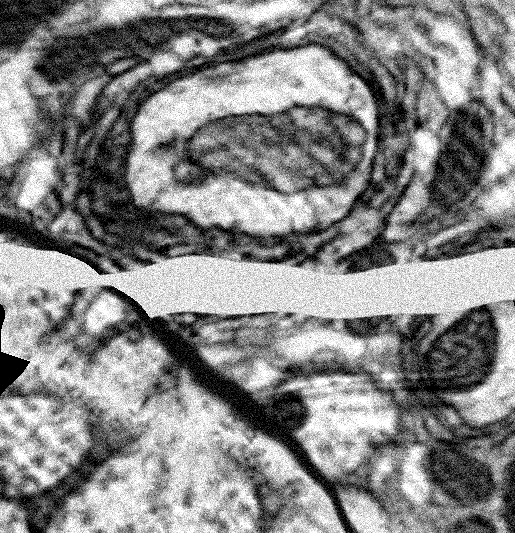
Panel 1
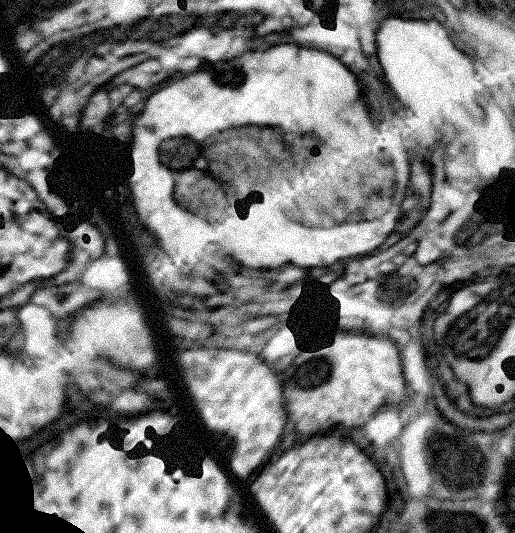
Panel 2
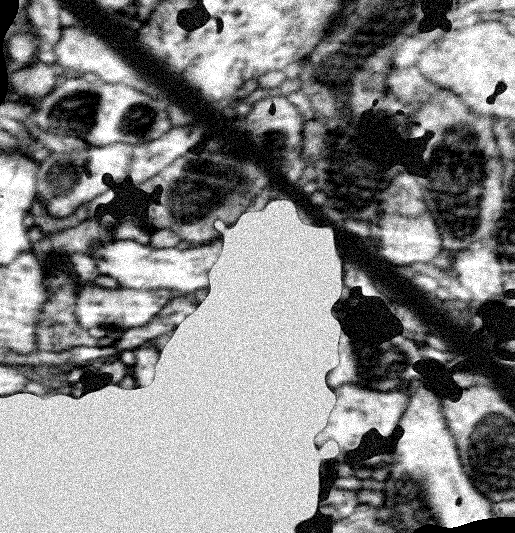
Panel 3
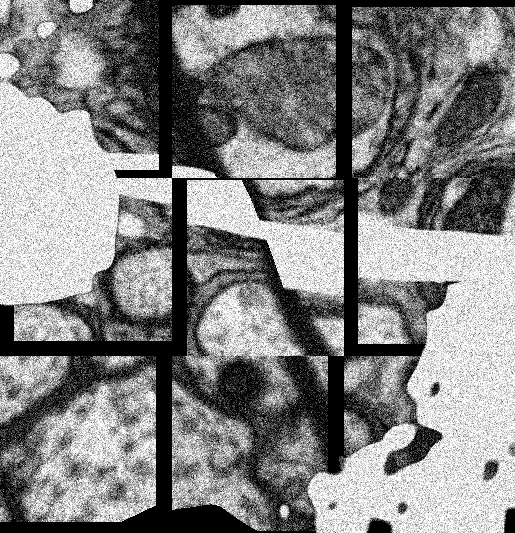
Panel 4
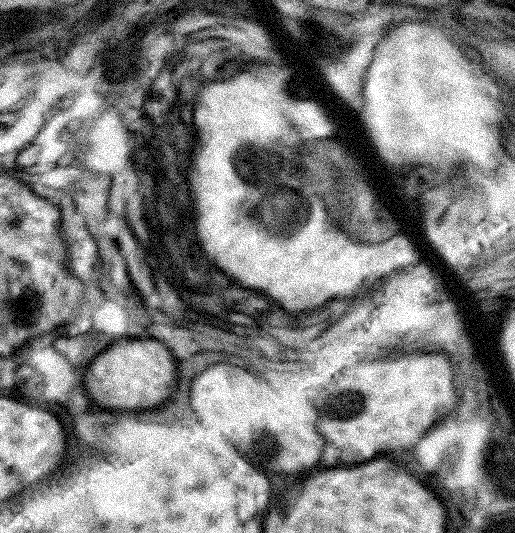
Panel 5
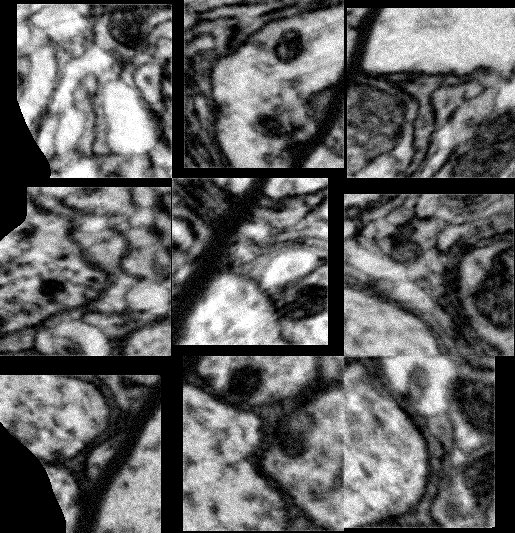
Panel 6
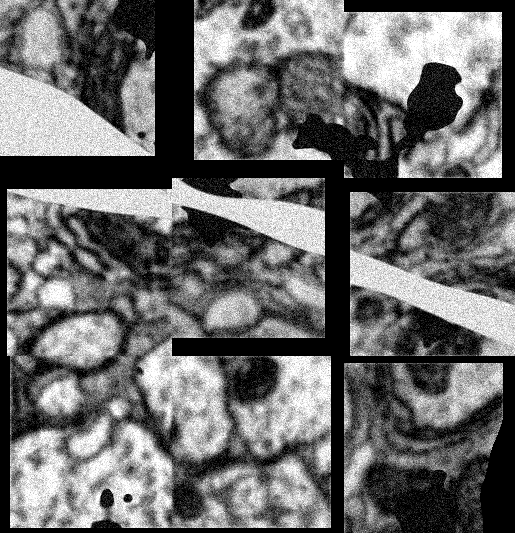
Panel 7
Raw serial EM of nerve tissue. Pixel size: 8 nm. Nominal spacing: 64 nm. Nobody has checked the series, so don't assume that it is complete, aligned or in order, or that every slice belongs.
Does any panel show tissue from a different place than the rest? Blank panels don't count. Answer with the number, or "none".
3

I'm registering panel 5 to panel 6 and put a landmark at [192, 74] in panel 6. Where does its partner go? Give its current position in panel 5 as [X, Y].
[175, 99]

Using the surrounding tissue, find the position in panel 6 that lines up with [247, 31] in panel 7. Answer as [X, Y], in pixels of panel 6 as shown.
[276, 71]

